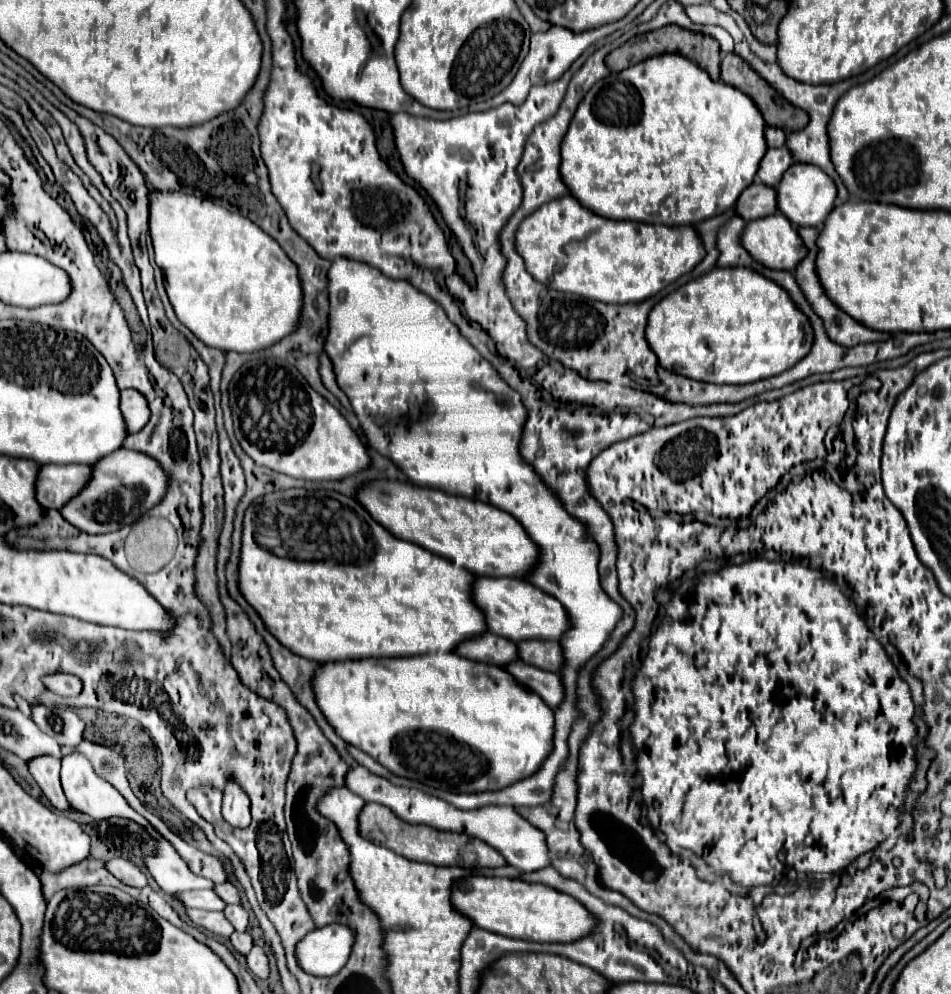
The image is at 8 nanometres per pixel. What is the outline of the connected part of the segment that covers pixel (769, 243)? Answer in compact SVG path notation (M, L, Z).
M780 212L774 216L766 216L766 218L748 222L740 236L740 244L756 262L764 264L766 268L774 268L774 270L792 272L796 268L796 264L806 256L806 248L798 236L798 232L784 216L780 216Z

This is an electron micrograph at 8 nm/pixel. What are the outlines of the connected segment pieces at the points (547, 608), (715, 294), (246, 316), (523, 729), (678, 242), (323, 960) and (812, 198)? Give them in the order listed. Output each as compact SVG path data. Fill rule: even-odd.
M478 576L476 588L472 588L472 600L484 612L484 620L488 624L488 632L504 636L512 642L520 640L560 640L560 636L568 630L568 616L564 606L538 590L526 580L512 578L488 578Z
M714 268L680 286L652 308L644 334L660 366L712 384L748 384L778 376L812 348L808 318L778 284L750 268Z
M154 190L148 198L148 208L154 260L164 270L166 294L178 320L200 342L224 352L258 352L296 330L302 310L302 286L296 264L288 260L276 240L256 228L248 218L182 192Z
M456 652L368 658L322 664L312 680L316 704L324 712L338 736L372 756L396 776L406 776L422 784L448 792L500 790L524 780L540 768L552 752L554 712L540 696L516 684L512 676L494 664L476 664Z
M564 196L542 204L536 212L516 230L516 252L522 256L528 274L552 290L572 292L604 304L628 304L652 298L670 282L690 272L702 258L704 248L692 226L664 226L664 224L638 224L638 222L616 222L602 218L586 210L572 196Z
M342 924L316 928L296 944L296 960L310 976L334 976L346 964L354 944L354 932Z
M792 164L788 172L784 172L778 188L776 188L776 198L778 198L778 210L796 226L822 226L826 216L832 210L834 198L836 198L836 186L834 182L820 170L814 168L812 164Z

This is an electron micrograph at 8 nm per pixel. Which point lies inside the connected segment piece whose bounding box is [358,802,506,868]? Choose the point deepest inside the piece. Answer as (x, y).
(380, 825)

